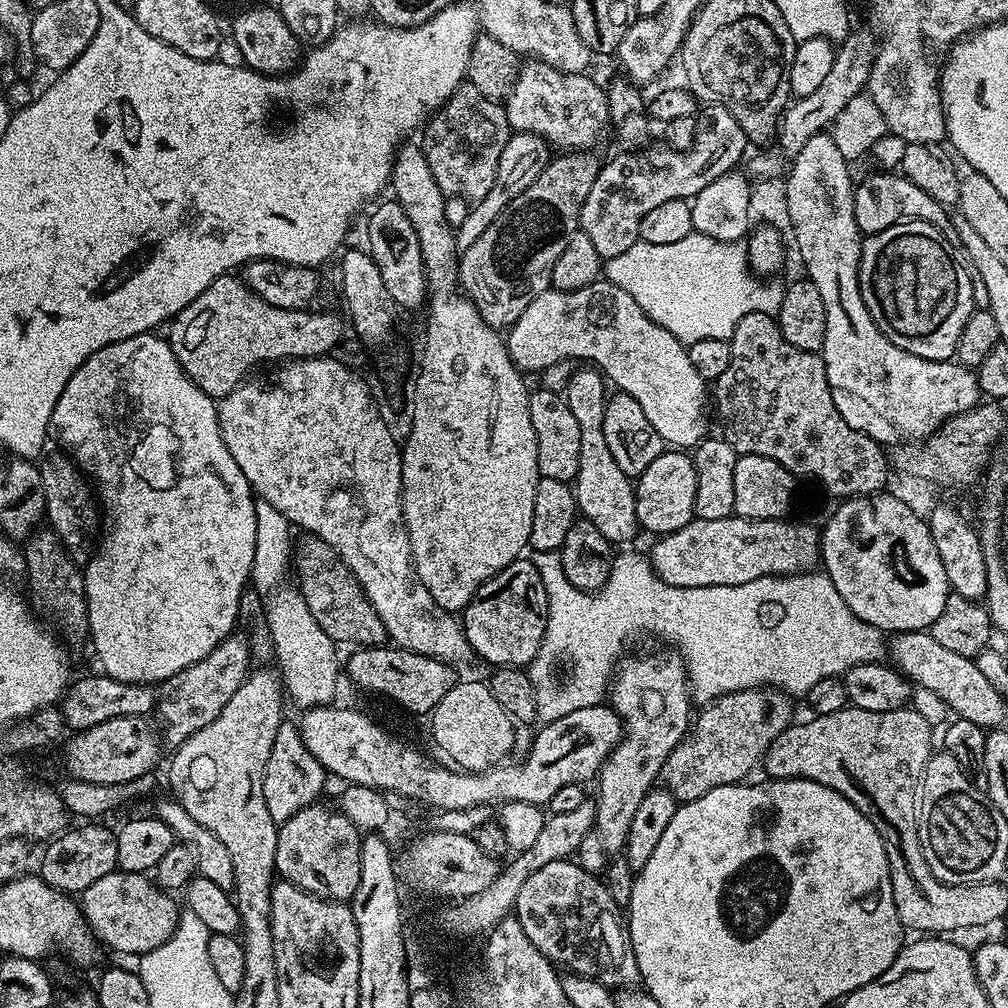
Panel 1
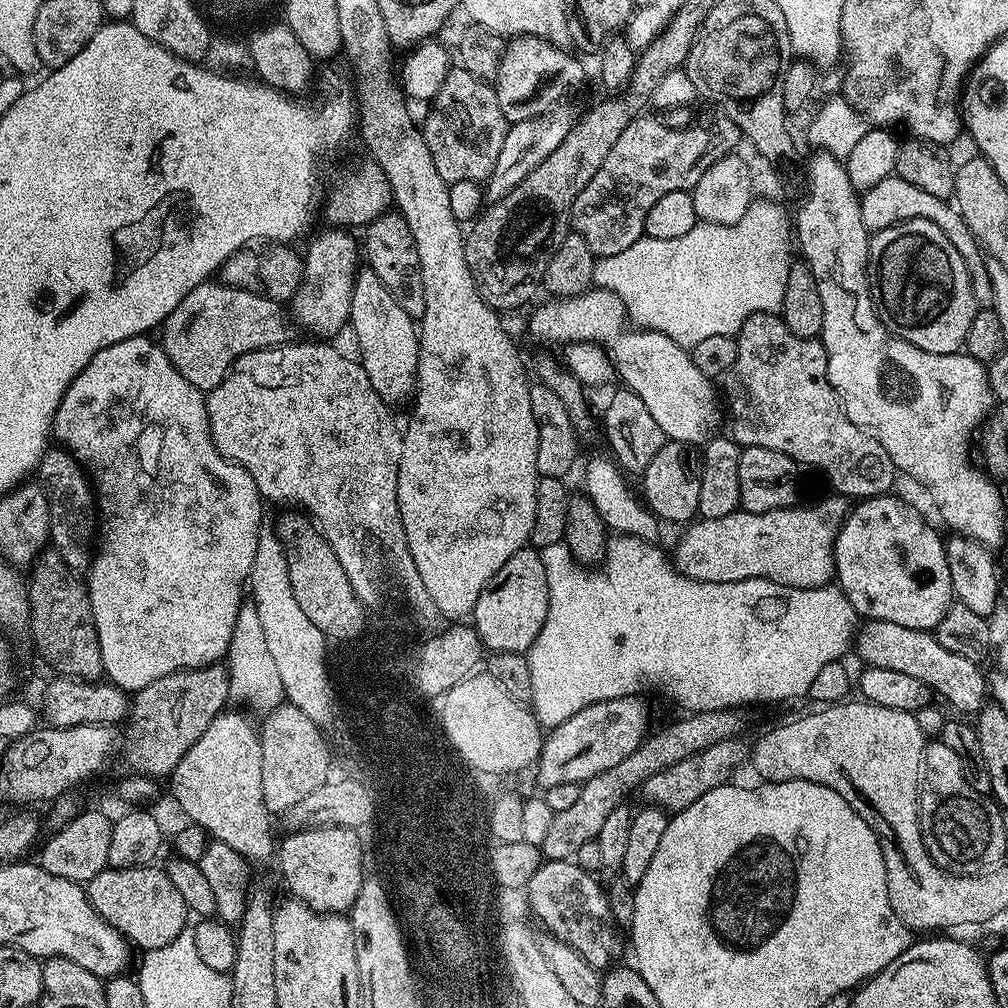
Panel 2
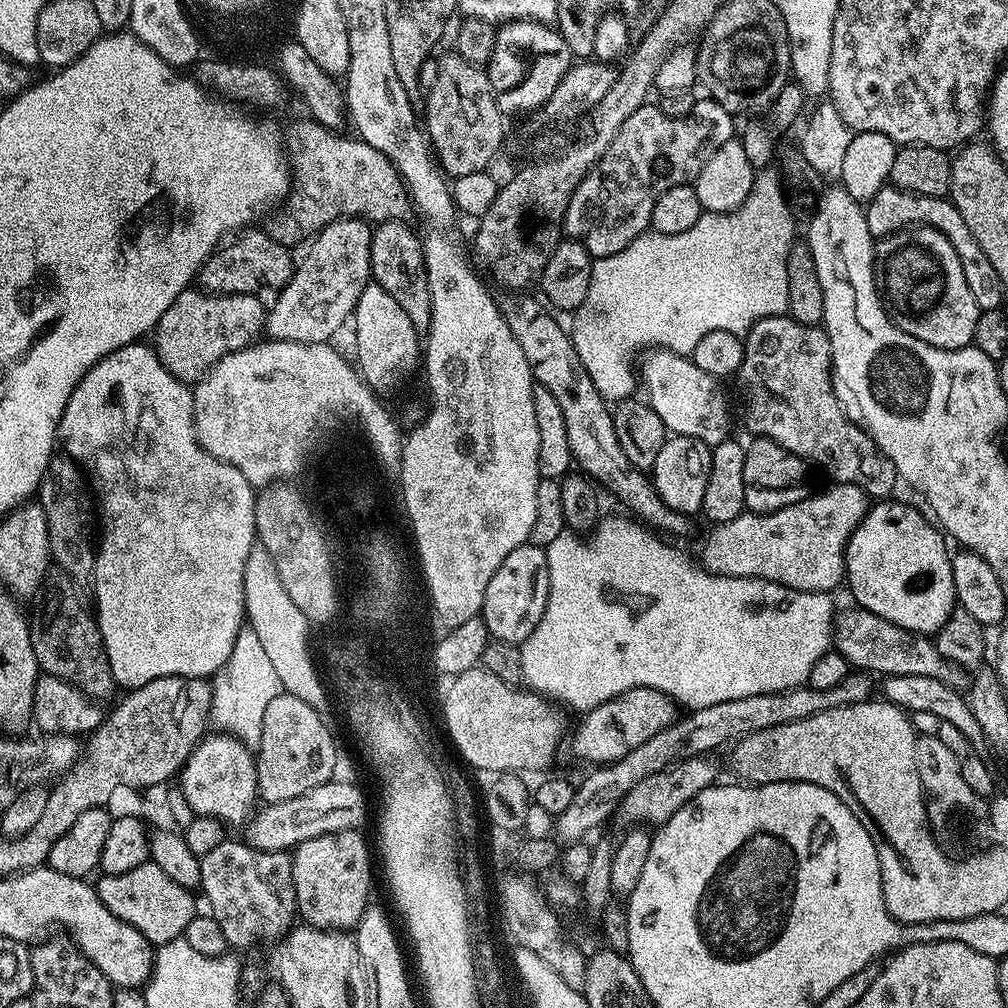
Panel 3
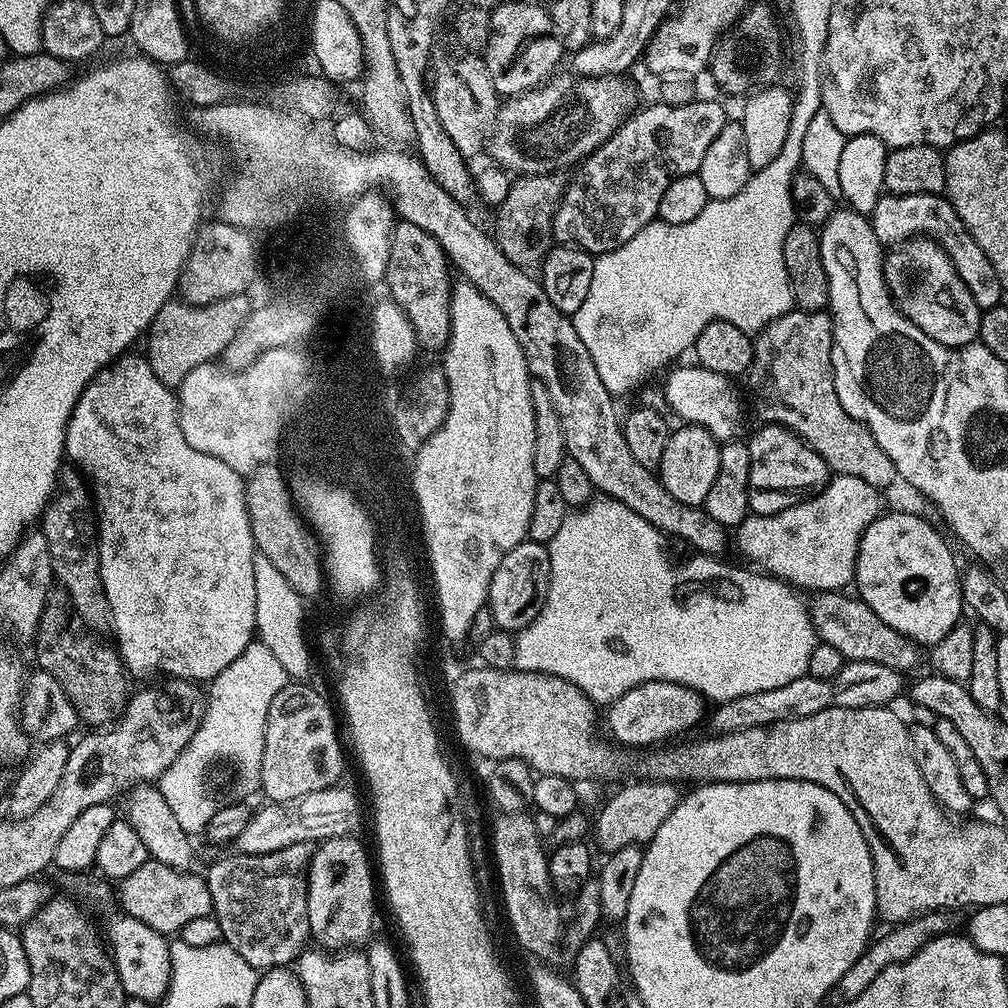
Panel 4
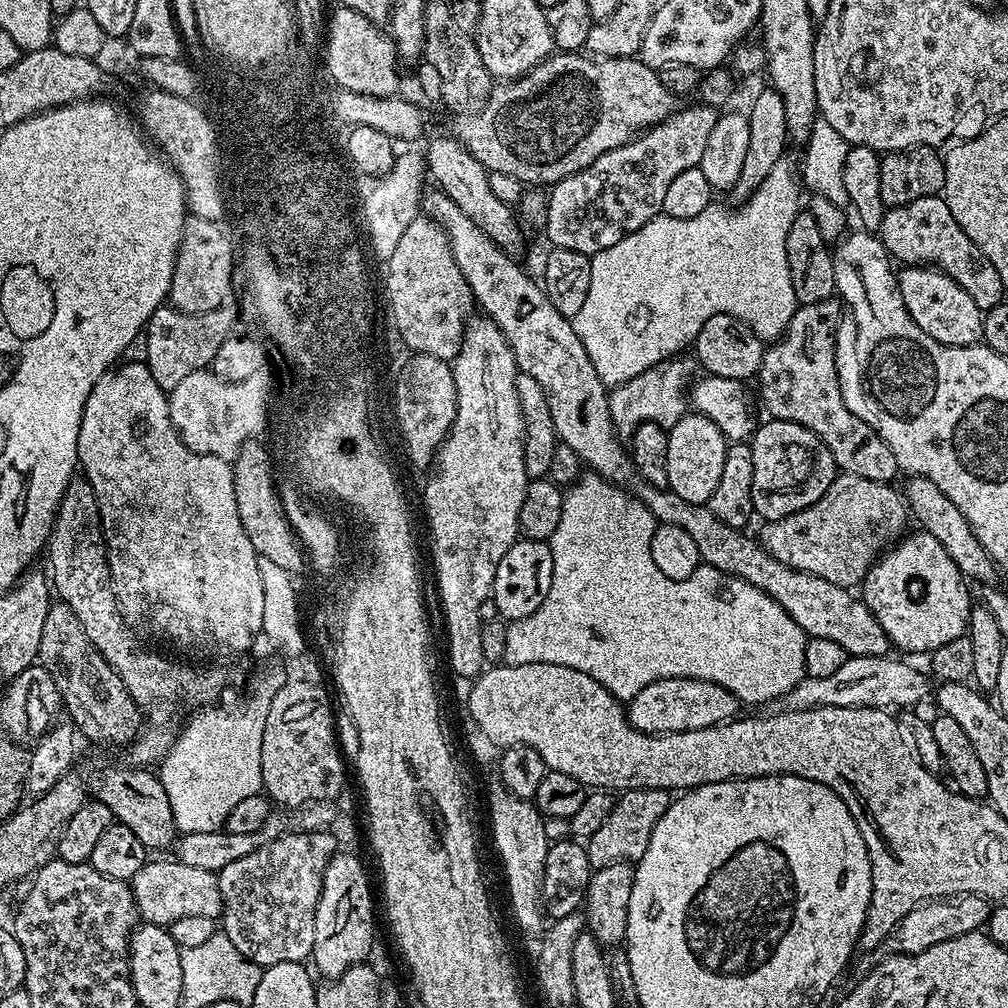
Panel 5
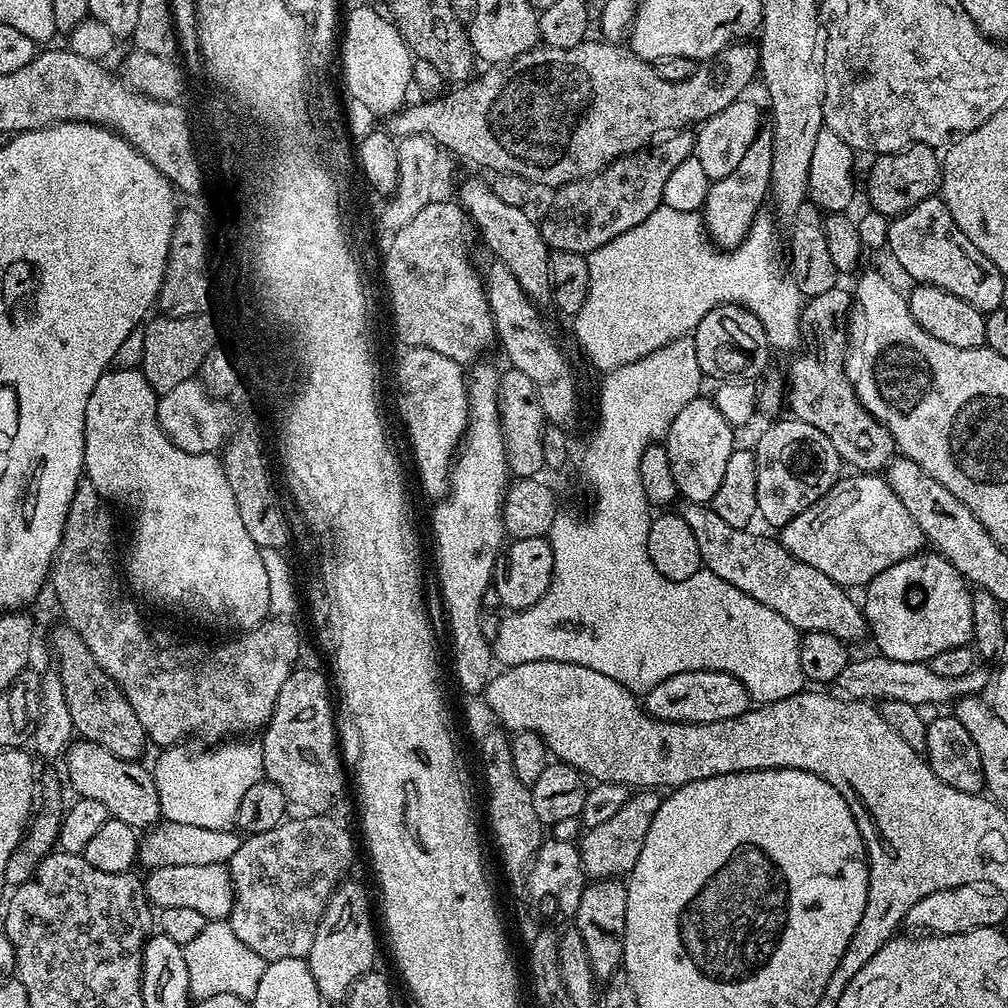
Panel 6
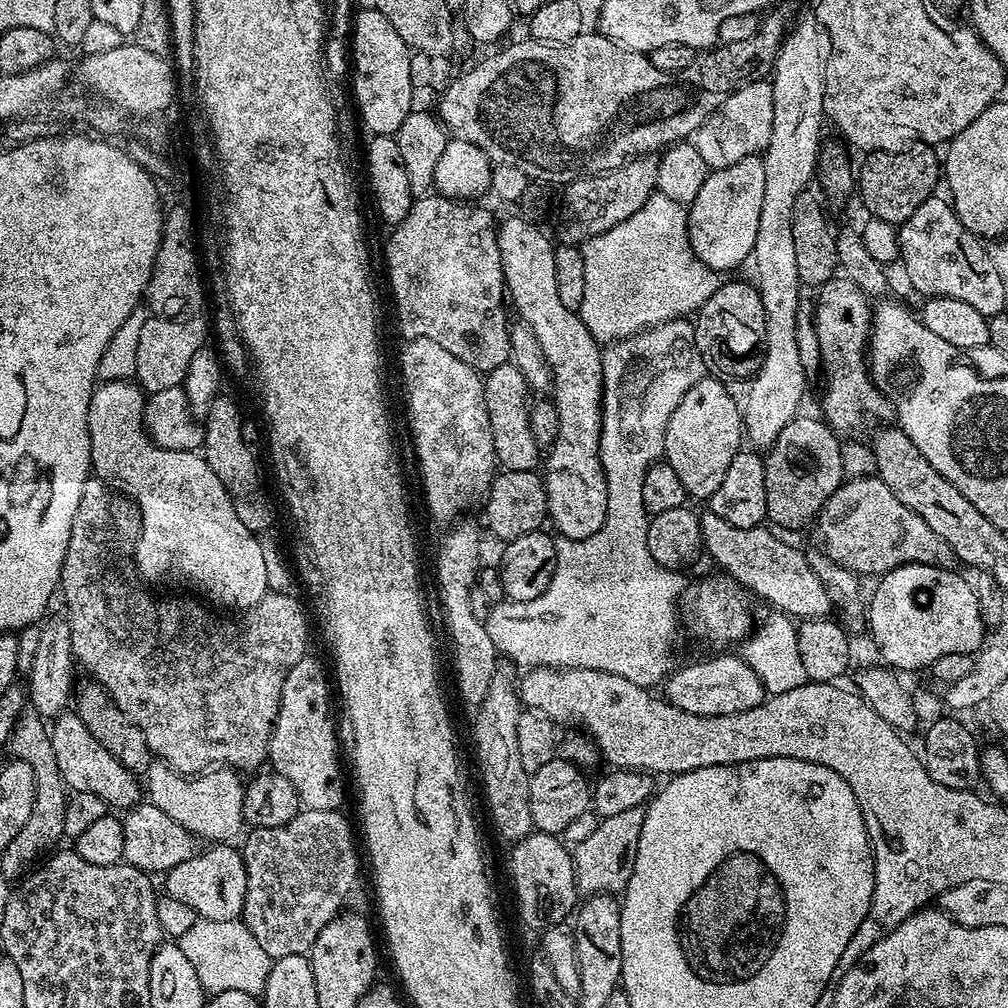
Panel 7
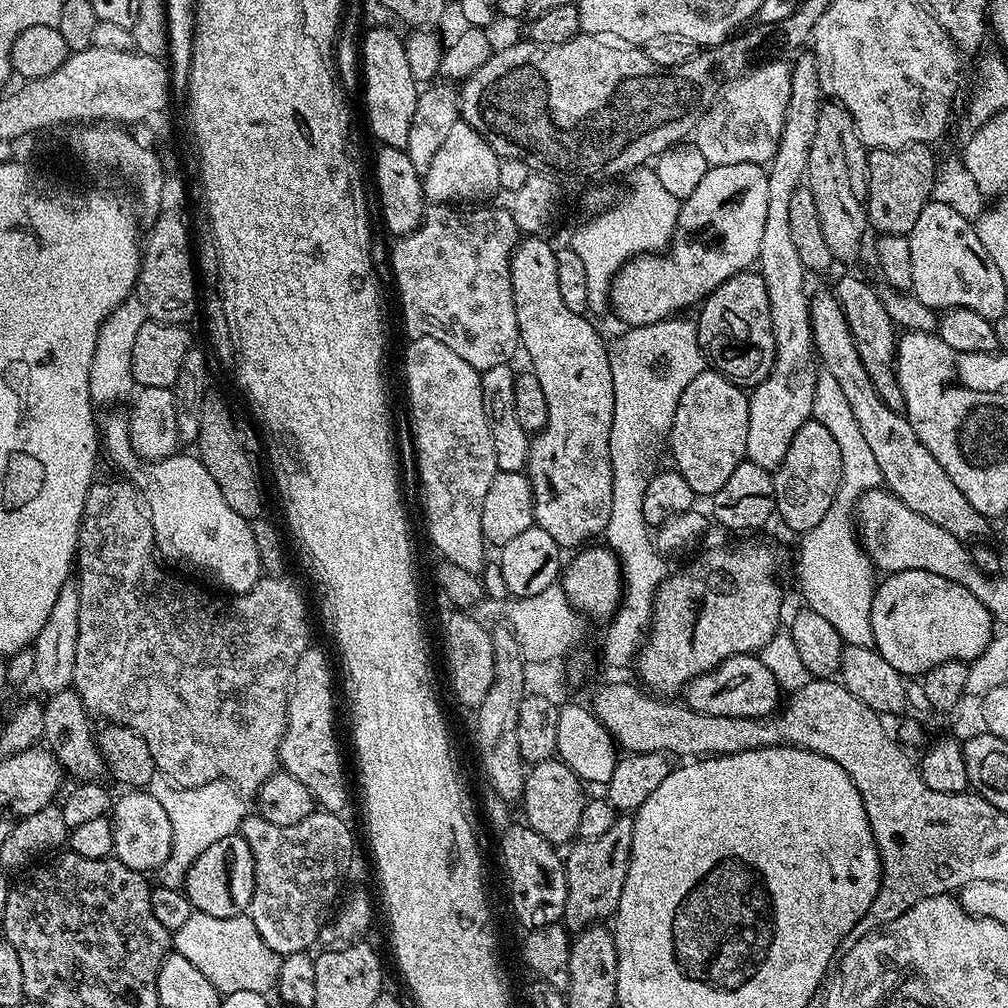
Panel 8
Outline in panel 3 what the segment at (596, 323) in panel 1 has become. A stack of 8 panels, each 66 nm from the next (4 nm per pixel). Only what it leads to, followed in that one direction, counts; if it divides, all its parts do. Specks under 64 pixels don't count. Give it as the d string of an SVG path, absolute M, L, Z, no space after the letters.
M665 348L647 349L643 356L638 362L638 374L643 387L645 384L648 390L648 403L662 418L667 431L677 436L698 438L709 447L718 445L729 437L728 400L717 377L699 369L689 357L666 351Z

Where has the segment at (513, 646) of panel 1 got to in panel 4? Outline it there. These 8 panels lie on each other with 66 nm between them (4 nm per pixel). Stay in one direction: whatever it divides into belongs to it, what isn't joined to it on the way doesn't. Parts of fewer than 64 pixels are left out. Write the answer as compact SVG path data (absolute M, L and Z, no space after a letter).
M523 540L514 550L507 552L494 572L490 582L487 606L493 614L495 627L501 632L513 634L522 631L546 602L546 590L550 586L550 554L545 545L533 540Z

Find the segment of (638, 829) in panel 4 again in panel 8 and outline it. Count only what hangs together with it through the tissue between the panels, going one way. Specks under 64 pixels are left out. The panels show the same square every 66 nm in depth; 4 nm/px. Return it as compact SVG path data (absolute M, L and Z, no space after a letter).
M617 815L614 826L605 830L599 838L577 839L563 857L566 874L566 910L562 921L569 933L597 922L604 922L615 913L622 898L622 886L626 886L626 874L630 870L630 850L634 842L633 817Z

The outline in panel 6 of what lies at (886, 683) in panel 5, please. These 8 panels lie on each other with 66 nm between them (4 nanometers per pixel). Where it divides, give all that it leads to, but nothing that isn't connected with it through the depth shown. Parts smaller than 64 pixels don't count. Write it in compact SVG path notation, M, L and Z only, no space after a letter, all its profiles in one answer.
M879 654L873 656L864 656L861 660L853 659L838 674L834 681L835 687L840 687L839 691L845 697L853 700L862 700L865 702L879 702L885 700L897 700L898 702L910 702L918 705L922 702L934 702L941 706L951 705L964 696L974 696L984 691L990 684L990 672L987 672L983 666L971 668L962 678L942 678L942 674L934 674L927 663L918 662L894 662L890 658Z

